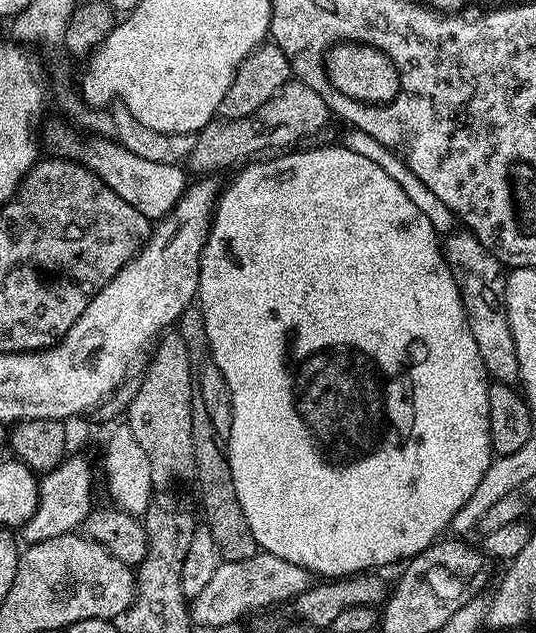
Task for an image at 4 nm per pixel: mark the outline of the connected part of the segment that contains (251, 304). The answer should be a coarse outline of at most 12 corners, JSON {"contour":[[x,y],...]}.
{"contour":[[344,146],[233,173],[196,304],[257,547],[420,554],[492,459],[443,241]]}

